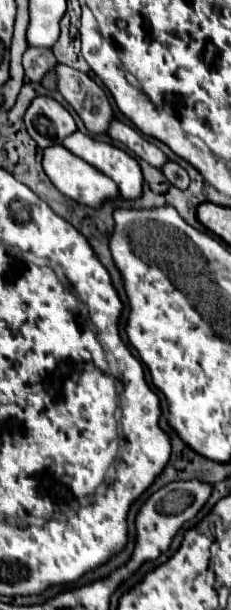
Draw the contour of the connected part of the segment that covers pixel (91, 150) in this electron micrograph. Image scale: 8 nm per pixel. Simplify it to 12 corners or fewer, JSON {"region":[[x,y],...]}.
{"region":[[80,131],[62,145],[142,197],[142,169],[126,151]]}

